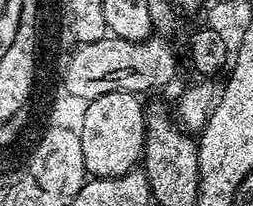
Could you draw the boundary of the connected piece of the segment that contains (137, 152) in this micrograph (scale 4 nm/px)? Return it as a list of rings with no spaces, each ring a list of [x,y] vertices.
[[[109,91],[99,97],[91,97],[78,118],[81,125],[82,154],[84,167],[92,178],[120,177],[132,172],[143,160],[145,143],[144,102],[134,93]]]

